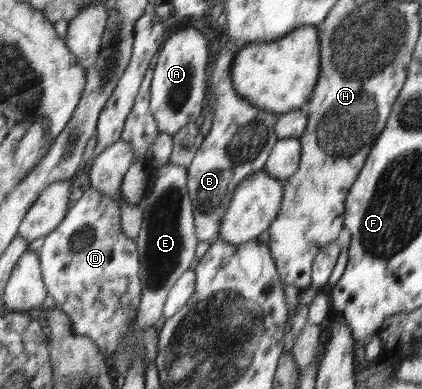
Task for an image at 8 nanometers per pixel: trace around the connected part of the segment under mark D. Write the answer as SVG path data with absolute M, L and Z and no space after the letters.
M86 185L82 197L75 201L54 231L44 237L38 256L41 262L42 277L51 298L59 309L67 313L75 334L88 336L109 357L113 354L126 328L133 324L138 314L142 284L139 279L139 253L135 241L122 233L120 225L121 198L111 198L97 188Z

